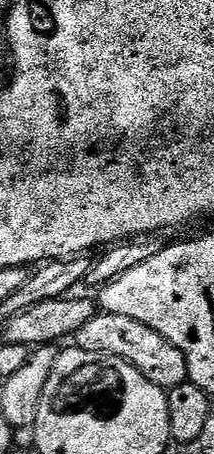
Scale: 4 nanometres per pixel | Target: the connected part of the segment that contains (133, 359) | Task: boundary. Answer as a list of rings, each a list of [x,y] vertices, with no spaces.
[[[105,312],[95,313],[94,318],[88,320],[84,328],[80,328],[80,332],[72,335],[72,342],[80,350],[120,356],[125,362],[136,367],[145,378],[152,380],[152,384],[156,384],[161,390],[167,392],[184,384],[190,377],[184,352],[180,352],[176,344],[164,340],[164,336],[148,328],[148,324],[140,324],[140,320],[132,320],[128,316]]]

